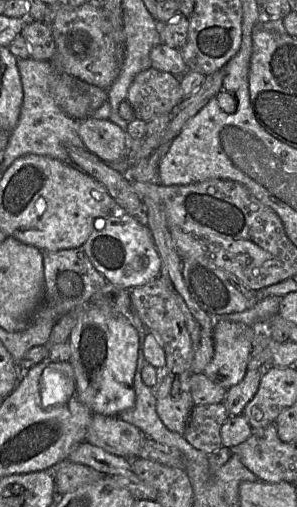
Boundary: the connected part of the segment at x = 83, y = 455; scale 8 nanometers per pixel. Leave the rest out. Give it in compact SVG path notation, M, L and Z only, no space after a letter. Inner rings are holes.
M87 441L77 445L69 454L68 460L92 467L104 475L132 475L130 459L109 453Z

